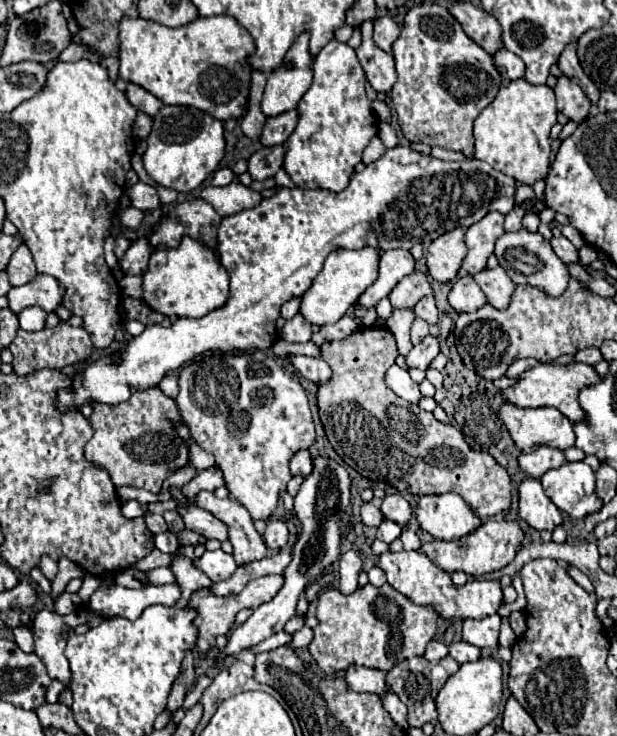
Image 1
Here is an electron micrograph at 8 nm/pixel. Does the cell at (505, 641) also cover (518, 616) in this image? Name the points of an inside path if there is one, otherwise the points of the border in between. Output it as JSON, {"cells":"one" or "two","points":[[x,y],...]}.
{"cells":"two","points":[[509,617],[510,625],[512,626],[512,629],[514,630],[514,633],[516,634],[517,638]]}

